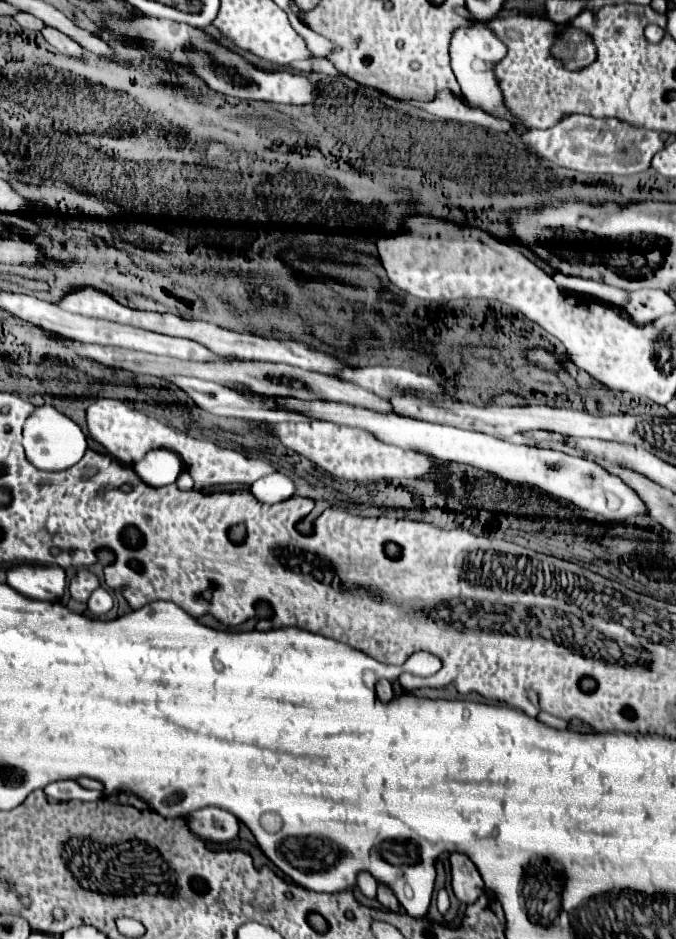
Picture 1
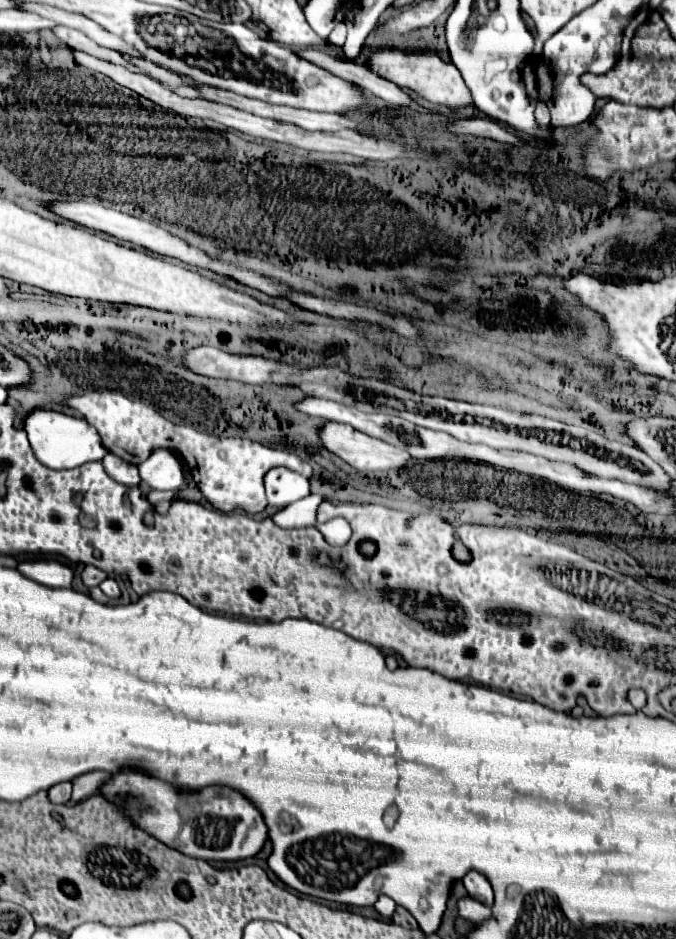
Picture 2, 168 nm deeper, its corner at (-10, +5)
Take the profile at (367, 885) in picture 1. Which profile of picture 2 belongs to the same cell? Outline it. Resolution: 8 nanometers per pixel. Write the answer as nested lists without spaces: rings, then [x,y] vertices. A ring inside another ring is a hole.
[[[379,898],[379,902],[375,904],[375,910],[377,910],[381,916],[391,918],[393,912],[395,912],[395,906],[397,906],[397,904],[395,904],[391,898]]]

